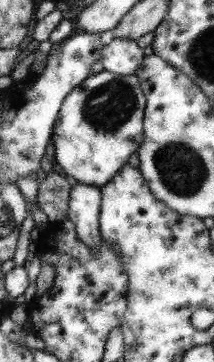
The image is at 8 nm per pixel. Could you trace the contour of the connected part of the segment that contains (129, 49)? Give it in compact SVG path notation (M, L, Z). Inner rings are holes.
M114 38L101 47L100 63L104 70L118 75L133 74L143 58L136 41Z

